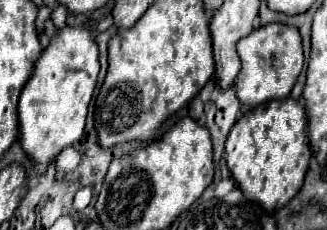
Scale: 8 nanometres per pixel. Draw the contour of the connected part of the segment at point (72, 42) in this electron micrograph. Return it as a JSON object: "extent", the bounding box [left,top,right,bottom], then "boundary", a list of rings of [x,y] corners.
{"extent":[19,20,99,172],"boundary":[[[85,20],[81,26],[65,26],[57,30],[49,46],[43,48],[41,56],[37,58],[33,74],[27,80],[19,98],[19,132],[21,132],[19,140],[23,150],[37,162],[39,172],[45,172],[49,162],[53,162],[63,148],[71,146],[83,136],[87,106],[97,84],[97,74],[99,74],[99,48],[91,34],[91,20]]]}

